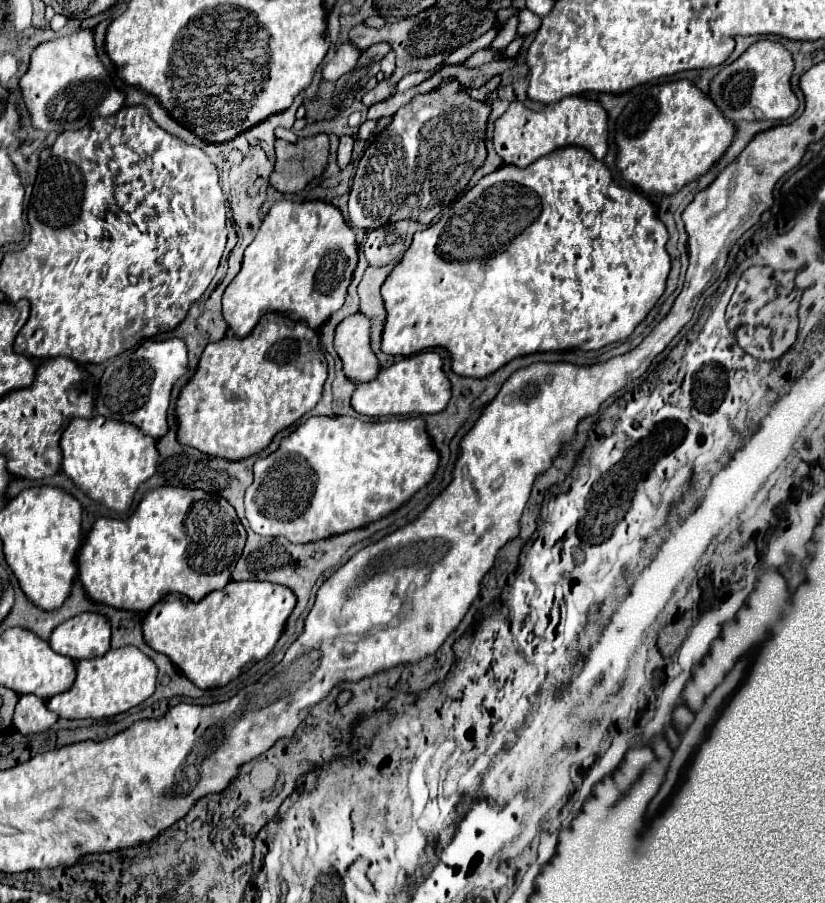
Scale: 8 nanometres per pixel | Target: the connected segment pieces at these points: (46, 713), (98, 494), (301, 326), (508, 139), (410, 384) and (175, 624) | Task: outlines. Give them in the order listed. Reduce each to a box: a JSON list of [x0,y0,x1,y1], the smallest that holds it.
[[14,695,60,735],[60,415,160,513],[176,313,326,459],[494,97,608,167],[352,351,452,417],[142,581,296,689]]

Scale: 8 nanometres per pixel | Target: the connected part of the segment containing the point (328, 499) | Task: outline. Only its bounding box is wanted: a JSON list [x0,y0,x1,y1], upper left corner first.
[246,417,440,543]

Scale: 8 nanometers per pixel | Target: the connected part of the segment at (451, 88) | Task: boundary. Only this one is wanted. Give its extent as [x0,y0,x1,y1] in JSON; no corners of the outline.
[348,79,492,229]

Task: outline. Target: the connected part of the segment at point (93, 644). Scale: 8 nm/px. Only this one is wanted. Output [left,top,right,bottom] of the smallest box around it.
[50,613,110,661]

